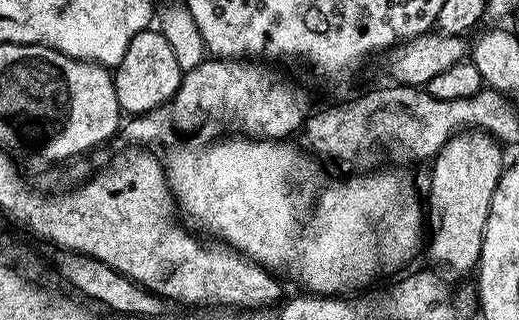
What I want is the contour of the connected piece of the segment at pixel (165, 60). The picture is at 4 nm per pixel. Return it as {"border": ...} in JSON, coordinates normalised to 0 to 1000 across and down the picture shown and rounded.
{"border":[[[283,94],[262,106],[262,119],[247,131],[247,156],[239,156],[239,181],[231,181],[216,234],[229,341],[237,353],[250,350],[243,356],[272,356],[301,344],[312,325],[326,325],[355,228],[339,194],[337,159],[326,144],[316,106],[303,94]]]}

